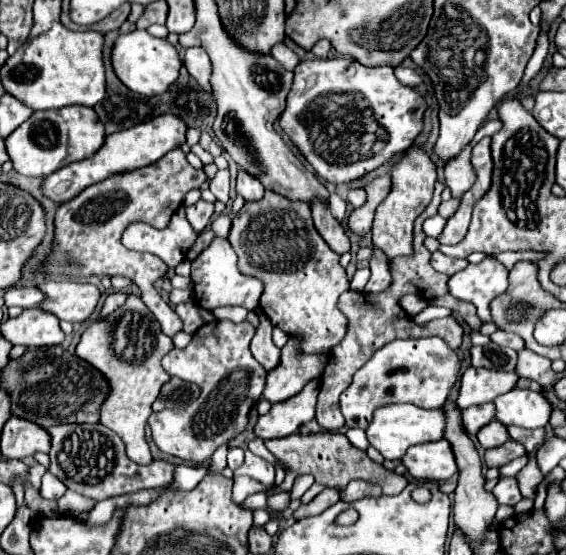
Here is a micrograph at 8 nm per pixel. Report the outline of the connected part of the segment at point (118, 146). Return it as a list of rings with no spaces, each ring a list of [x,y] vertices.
[[[159,115],[155,119],[149,119],[145,123],[135,125],[131,129],[123,129],[123,131],[117,131],[113,135],[107,135],[103,147],[93,157],[69,163],[69,165],[61,167],[59,171],[51,173],[49,177],[45,177],[41,183],[41,193],[59,205],[59,203],[65,203],[65,201],[73,199],[75,195],[79,195],[85,187],[99,183],[101,179],[107,179],[109,175],[147,167],[147,165],[155,163],[157,159],[161,159],[163,155],[167,155],[171,149],[181,147],[185,143],[185,129],[187,127],[179,117]]]

